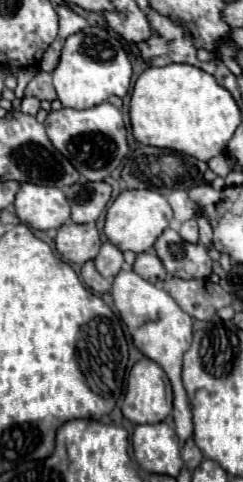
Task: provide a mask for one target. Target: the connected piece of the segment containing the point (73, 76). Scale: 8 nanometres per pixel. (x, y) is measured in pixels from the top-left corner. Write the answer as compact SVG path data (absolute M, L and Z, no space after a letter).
M85 27L65 41L59 65L53 71L53 85L63 107L89 109L105 103L111 95L125 97L131 87L131 75L133 67L119 39L111 37L105 29Z

